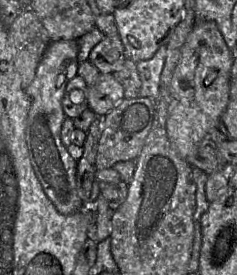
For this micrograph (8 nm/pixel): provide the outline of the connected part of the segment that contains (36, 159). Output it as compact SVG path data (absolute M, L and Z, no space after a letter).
M77 40L50 41L38 64L33 81L25 89L25 92L31 101L26 126L26 142L30 160L46 196L54 204L58 212L63 215L84 211L84 202L81 198L77 184L78 161L73 154L76 148L73 145L69 148L65 147L61 140L62 124L66 118L62 108L62 98L65 94L67 82L77 75L79 67L79 62L77 60L78 50Z

